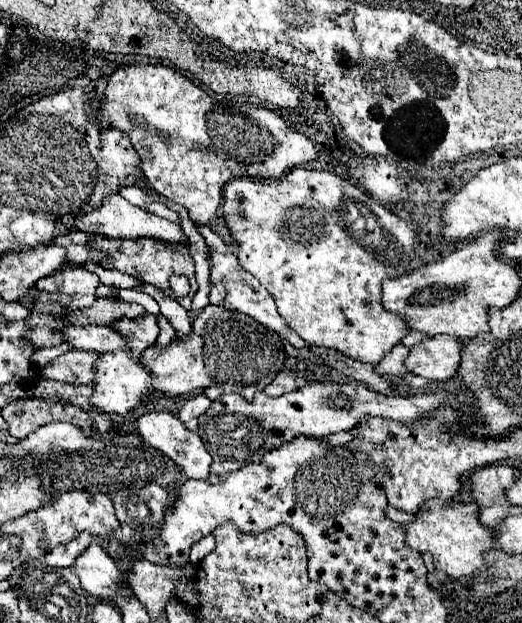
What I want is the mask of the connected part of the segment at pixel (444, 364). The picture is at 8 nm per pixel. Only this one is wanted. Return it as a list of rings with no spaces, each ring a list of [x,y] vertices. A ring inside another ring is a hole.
[[[437,334],[413,346],[405,364],[417,376],[445,382],[457,374],[463,346],[465,340],[457,336]]]

